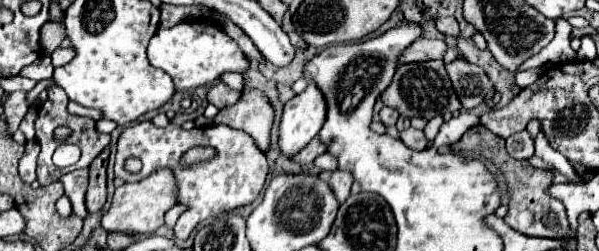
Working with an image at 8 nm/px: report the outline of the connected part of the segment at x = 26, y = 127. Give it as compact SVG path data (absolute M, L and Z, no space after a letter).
M32 107L32 109L24 115L24 119L22 119L22 123L20 123L20 129L24 131L26 139L34 139L34 121L36 121L36 117L38 117L38 109Z

